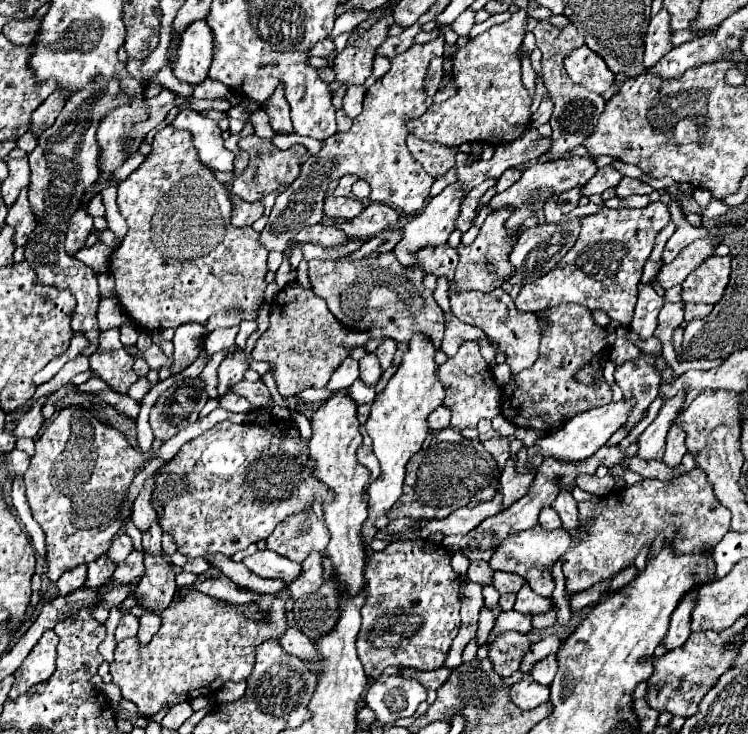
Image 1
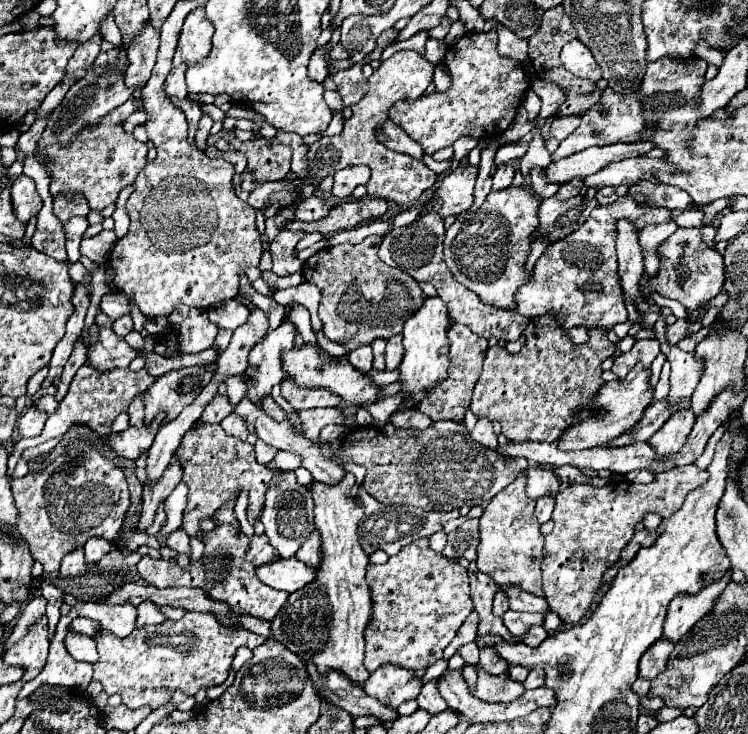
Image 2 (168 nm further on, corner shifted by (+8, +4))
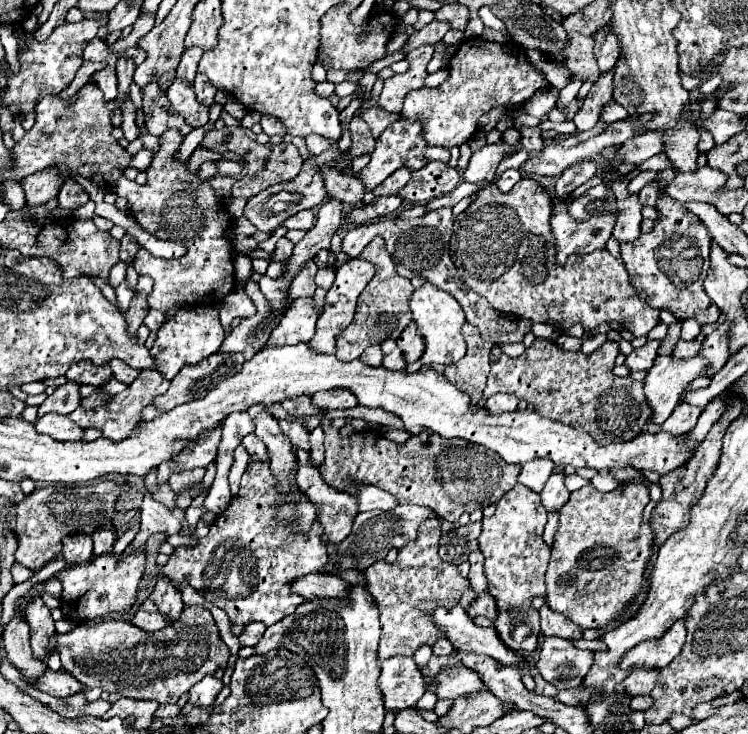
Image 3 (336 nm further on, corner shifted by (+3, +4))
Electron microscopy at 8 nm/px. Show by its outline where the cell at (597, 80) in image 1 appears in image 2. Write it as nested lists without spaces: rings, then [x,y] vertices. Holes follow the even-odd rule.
[[[572,40],[564,46],[562,54],[560,54],[566,70],[570,70],[576,76],[588,78],[592,82],[598,82],[602,78],[602,70],[596,64],[592,52],[580,42],[580,40]]]

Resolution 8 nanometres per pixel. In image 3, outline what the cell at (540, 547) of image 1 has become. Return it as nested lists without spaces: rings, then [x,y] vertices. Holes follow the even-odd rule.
[[[513,486],[491,518],[483,520],[483,532],[479,536],[479,546],[485,556],[485,576],[489,580],[489,594],[497,598],[499,616],[495,620],[495,630],[501,640],[517,652],[531,654],[537,648],[539,636],[539,614],[531,608],[533,598],[545,598],[545,570],[551,556],[551,548],[543,542],[543,528],[547,522],[547,510],[541,506],[537,492],[527,486]]]

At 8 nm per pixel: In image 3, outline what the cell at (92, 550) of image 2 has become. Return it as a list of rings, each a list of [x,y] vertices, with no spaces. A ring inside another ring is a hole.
[[[99,528],[99,530],[95,530],[93,534],[91,534],[91,538],[93,538],[93,552],[95,554],[107,554],[107,552],[111,552],[111,548],[113,548],[113,544],[115,544],[115,532],[113,530],[109,530],[109,528]]]

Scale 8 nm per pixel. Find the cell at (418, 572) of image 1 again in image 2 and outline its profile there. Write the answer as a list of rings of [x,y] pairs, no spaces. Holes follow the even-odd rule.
[[[420,538],[402,548],[382,566],[368,564],[366,582],[374,602],[374,616],[366,630],[364,666],[368,672],[374,672],[384,662],[396,662],[410,670],[428,668],[442,658],[444,648],[474,610],[468,594],[468,572],[456,562],[436,554],[428,538]]]

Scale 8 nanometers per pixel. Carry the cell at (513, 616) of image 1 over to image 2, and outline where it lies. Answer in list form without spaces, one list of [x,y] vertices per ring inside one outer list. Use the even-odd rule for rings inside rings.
[[[532,626],[532,628],[524,634],[524,644],[536,648],[536,646],[540,646],[546,638],[548,638],[548,634],[546,634],[546,630],[544,630],[542,626]]]

